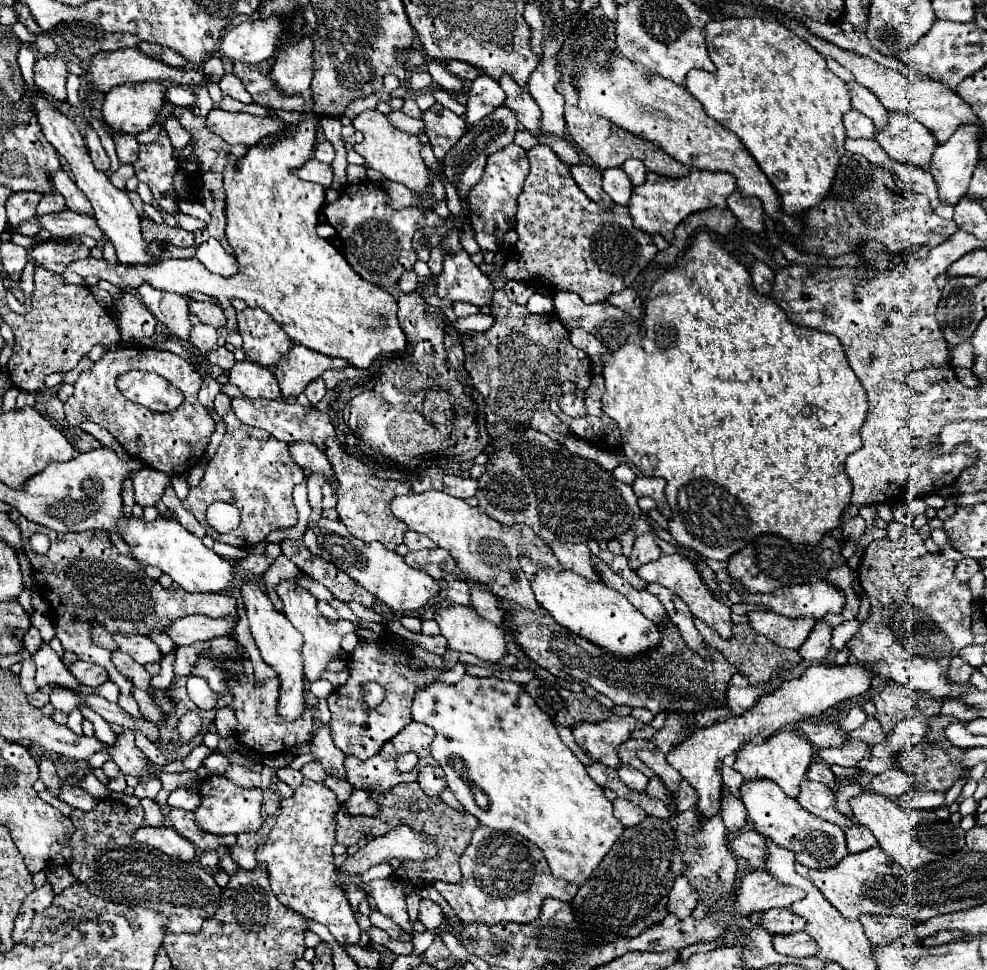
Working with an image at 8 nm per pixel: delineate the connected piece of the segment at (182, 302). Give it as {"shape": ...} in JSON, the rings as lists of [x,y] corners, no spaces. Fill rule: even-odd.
{"shape":[[[143,284],[137,290],[137,294],[161,324],[165,324],[183,344],[189,344],[189,332],[193,328],[193,324],[189,322],[189,308],[187,308],[189,298],[155,290],[149,284]]]}

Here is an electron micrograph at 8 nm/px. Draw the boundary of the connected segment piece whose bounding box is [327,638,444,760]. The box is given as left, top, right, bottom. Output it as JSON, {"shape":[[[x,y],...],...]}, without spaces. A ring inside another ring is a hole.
{"shape":[[[359,638],[359,644],[355,646],[355,650],[349,654],[347,658],[347,670],[349,670],[349,680],[345,686],[339,686],[331,692],[331,696],[327,698],[329,702],[329,710],[331,710],[331,736],[337,744],[337,748],[345,754],[355,754],[361,760],[367,760],[371,756],[375,756],[379,752],[379,748],[391,740],[397,732],[401,732],[409,722],[411,722],[411,712],[409,712],[409,704],[413,698],[413,688],[417,688],[417,684],[425,684],[427,680],[437,678],[444,671],[437,668],[427,667],[425,670],[415,670],[409,664],[397,664],[391,654],[385,650],[385,644],[381,642],[385,638],[379,640],[367,640],[367,638]],[[369,682],[377,682],[385,688],[385,698],[377,708],[365,708],[365,696],[363,696],[363,686]]]}

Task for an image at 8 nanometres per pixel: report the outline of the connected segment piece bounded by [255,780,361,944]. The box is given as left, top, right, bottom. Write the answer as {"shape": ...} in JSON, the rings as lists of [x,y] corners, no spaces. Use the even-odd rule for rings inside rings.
{"shape":[[[307,780],[307,784],[301,784],[291,798],[281,800],[277,822],[271,828],[267,842],[257,846],[255,858],[259,864],[265,864],[271,880],[271,890],[281,904],[305,918],[313,918],[325,924],[337,942],[357,944],[361,934],[359,924],[355,920],[355,914],[351,916],[347,894],[335,884],[331,848],[335,844],[333,814],[337,808],[339,802],[325,784]]]}

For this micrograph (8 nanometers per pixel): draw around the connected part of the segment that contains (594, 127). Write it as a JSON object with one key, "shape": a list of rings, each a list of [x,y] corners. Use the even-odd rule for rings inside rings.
{"shape":[[[559,82],[555,84],[555,90],[559,94],[563,94],[565,98],[565,122],[567,122],[567,132],[569,136],[573,138],[573,142],[595,162],[597,168],[605,170],[605,168],[615,168],[615,166],[621,166],[625,160],[629,158],[637,158],[637,160],[643,160],[643,164],[647,166],[647,170],[651,172],[657,172],[661,176],[671,176],[671,178],[679,178],[679,176],[685,176],[689,170],[685,164],[677,162],[675,158],[671,158],[663,148],[659,148],[657,144],[645,140],[645,138],[639,138],[635,134],[631,134],[629,130],[625,128],[619,128],[615,126],[611,120],[599,116],[599,114],[593,114],[593,112],[583,112],[579,110],[577,102],[579,102],[579,90],[571,84],[571,82]]]}

